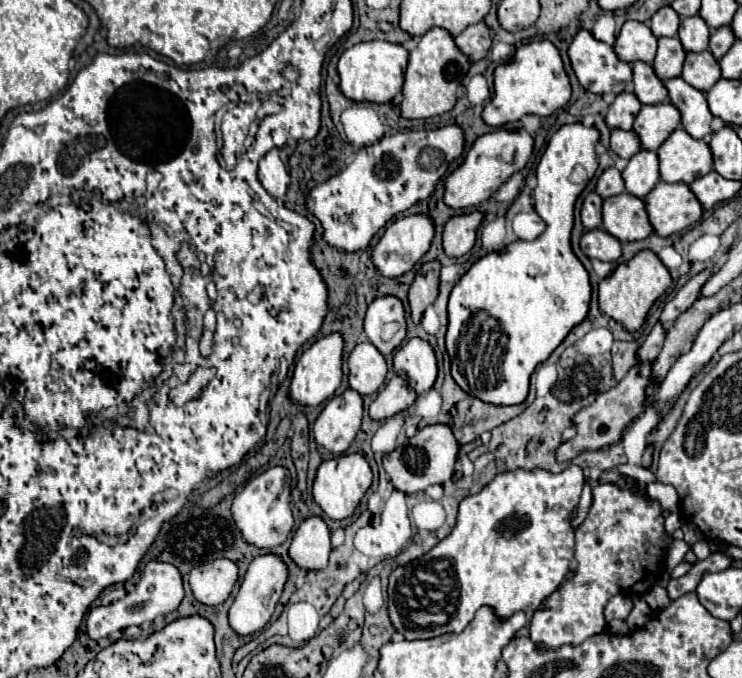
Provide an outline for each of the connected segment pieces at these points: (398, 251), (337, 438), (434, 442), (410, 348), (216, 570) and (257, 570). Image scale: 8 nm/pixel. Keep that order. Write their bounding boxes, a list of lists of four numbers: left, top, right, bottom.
[[372,214,434,278],[314,390,362,454],[382,424,460,494],[394,338,438,394],[188,560,238,606],[228,554,288,636]]

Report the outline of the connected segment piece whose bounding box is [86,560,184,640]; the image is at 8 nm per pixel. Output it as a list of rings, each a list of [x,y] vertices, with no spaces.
[[[156,560],[148,562],[146,568],[142,570],[140,582],[136,584],[134,592],[126,594],[118,602],[112,602],[108,606],[96,606],[88,612],[88,618],[86,618],[88,636],[92,640],[100,640],[116,630],[124,630],[128,626],[140,626],[144,622],[152,622],[154,618],[166,616],[172,610],[176,610],[180,606],[182,598],[184,598],[184,588],[182,588],[180,570],[172,564],[166,564],[166,562],[156,562]]]

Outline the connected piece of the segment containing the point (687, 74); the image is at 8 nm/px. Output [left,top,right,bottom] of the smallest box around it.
[680,50,720,92]

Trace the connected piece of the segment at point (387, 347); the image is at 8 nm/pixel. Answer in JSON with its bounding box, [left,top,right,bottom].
[364,296,406,354]

